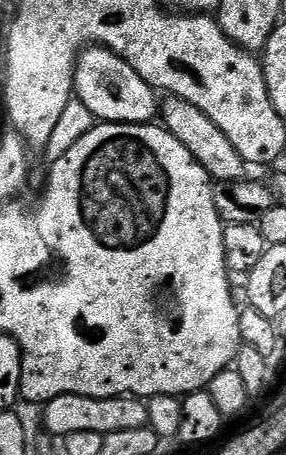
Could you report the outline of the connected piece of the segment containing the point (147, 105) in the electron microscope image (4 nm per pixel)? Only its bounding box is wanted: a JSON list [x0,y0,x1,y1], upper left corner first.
[72,47,160,125]

